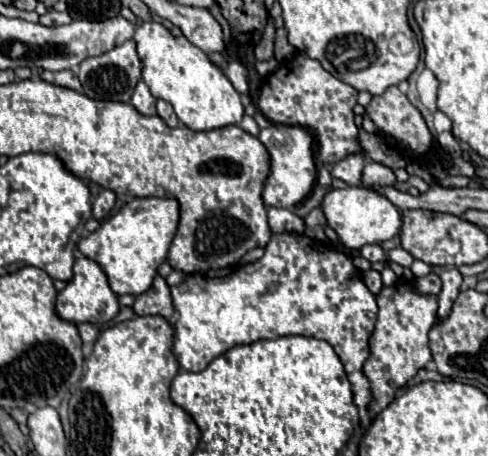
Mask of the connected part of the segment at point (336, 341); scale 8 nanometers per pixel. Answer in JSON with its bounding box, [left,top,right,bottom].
[170,234,378,372]

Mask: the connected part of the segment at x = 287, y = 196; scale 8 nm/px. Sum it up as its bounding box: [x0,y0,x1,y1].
[258,124,316,208]

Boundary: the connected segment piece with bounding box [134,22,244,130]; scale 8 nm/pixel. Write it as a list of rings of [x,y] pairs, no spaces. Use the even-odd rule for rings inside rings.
[[[142,22],[136,26],[134,40],[142,62],[142,82],[150,88],[154,98],[162,98],[172,104],[184,126],[190,130],[216,130],[242,122],[244,106],[240,102],[240,94],[222,70],[216,68],[198,46],[192,46],[188,38],[172,36],[158,22]]]

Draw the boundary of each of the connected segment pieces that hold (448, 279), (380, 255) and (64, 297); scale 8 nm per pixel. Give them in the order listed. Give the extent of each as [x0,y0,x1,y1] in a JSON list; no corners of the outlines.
[[437,268,462,319],[362,244,386,262],[56,256,120,324]]

